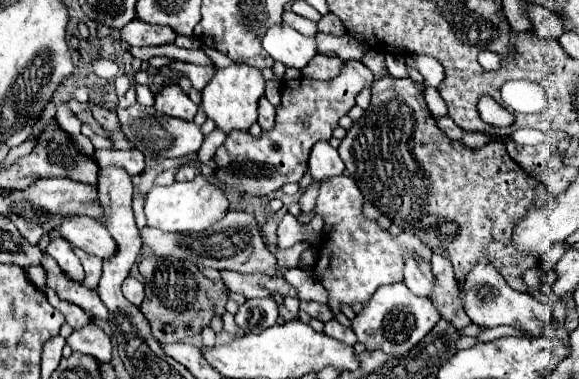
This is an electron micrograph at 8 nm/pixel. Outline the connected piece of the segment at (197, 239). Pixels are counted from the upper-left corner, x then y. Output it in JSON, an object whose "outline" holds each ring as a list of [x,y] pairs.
{"outline":[[[230,210],[224,220],[216,222],[214,226],[206,228],[204,232],[186,232],[186,234],[166,234],[156,228],[146,228],[140,232],[144,244],[150,248],[152,254],[156,256],[174,256],[180,260],[192,260],[194,264],[204,264],[216,270],[234,270],[240,274],[268,274],[276,276],[278,260],[276,256],[268,250],[268,246],[262,242],[258,222],[254,214],[240,212],[240,210]]]}

